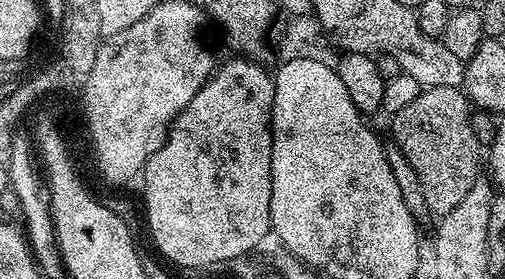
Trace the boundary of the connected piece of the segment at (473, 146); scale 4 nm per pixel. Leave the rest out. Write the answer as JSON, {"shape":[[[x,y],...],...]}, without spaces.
{"shape":[[[427,87],[422,89],[419,97],[415,97],[415,101],[411,101],[411,105],[399,109],[399,113],[391,119],[392,142],[397,143],[399,149],[403,149],[403,157],[411,161],[411,169],[415,169],[419,185],[423,185],[426,208],[430,212],[433,210],[437,217],[451,213],[455,205],[470,192],[471,185],[475,184],[483,171],[483,143],[481,147],[477,131],[469,120],[469,111],[471,112],[471,104],[461,87]]]}

